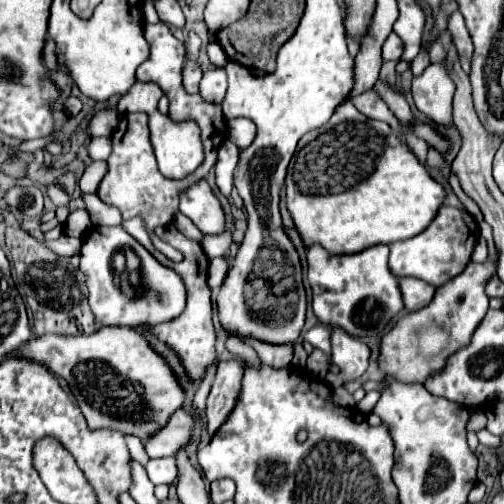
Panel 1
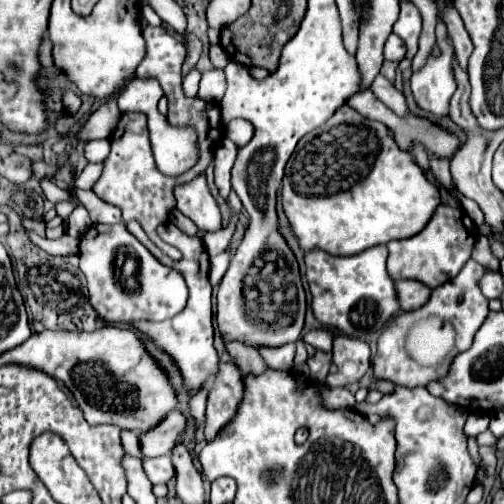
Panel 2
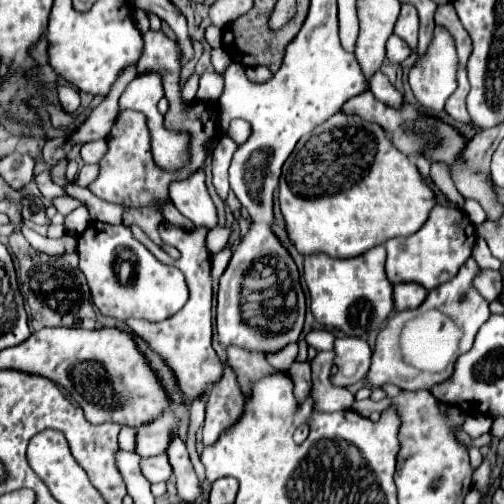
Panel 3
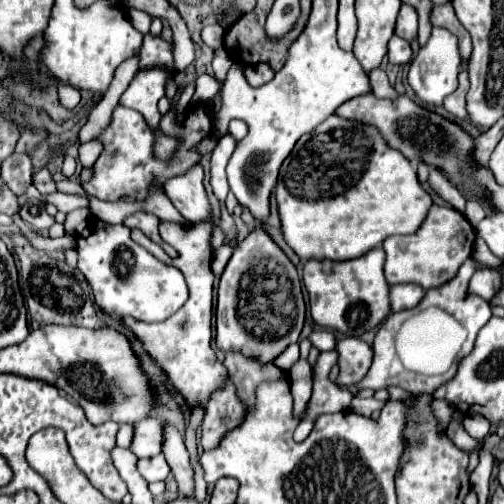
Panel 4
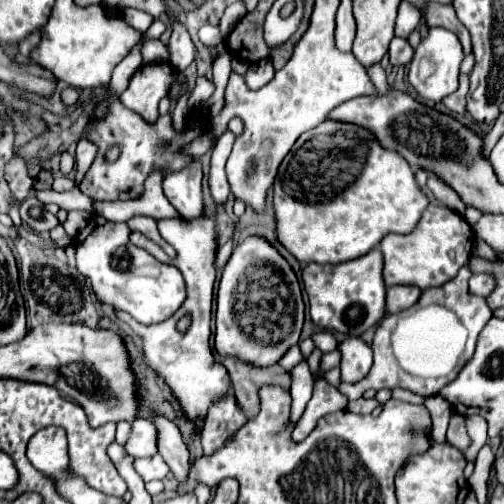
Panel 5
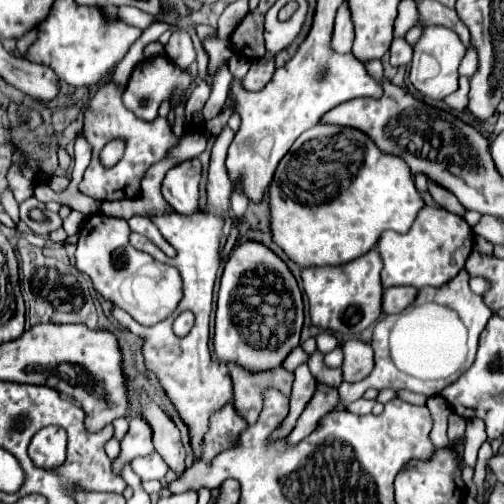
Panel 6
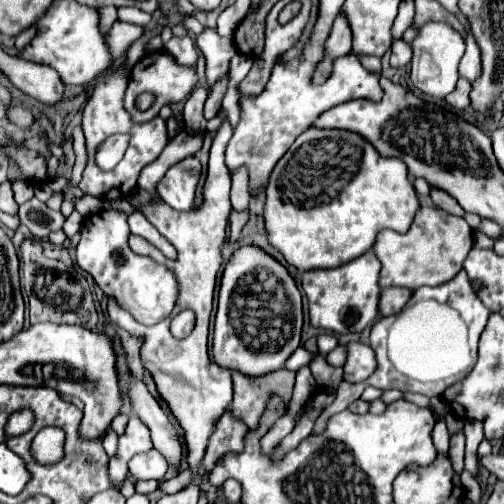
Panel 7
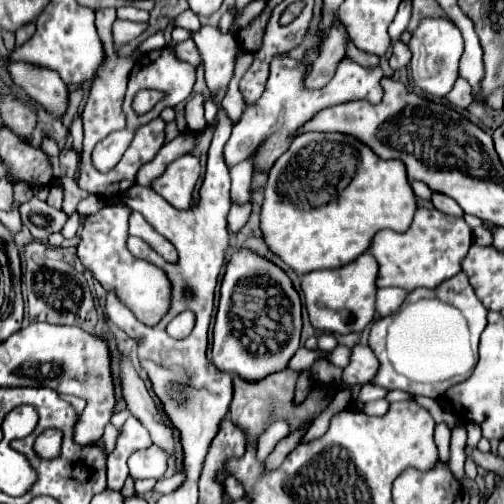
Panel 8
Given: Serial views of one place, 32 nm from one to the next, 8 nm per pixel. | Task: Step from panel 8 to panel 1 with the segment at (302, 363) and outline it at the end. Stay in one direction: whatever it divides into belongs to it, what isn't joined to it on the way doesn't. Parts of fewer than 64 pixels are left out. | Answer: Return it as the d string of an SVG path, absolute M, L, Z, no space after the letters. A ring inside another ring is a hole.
M244 340L248 346L252 346L258 354L260 354L260 360L270 366L270 368L290 368L292 366L292 356L294 356L294 344L284 344L284 346L272 346L272 344L258 344L258 342L248 342Z

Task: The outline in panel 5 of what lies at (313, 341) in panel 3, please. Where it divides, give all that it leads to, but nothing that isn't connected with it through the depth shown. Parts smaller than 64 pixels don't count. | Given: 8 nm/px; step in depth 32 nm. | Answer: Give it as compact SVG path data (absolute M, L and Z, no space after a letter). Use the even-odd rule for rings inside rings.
M318 332L312 336L312 340L320 352L332 352L338 346L338 340L334 338L332 332Z

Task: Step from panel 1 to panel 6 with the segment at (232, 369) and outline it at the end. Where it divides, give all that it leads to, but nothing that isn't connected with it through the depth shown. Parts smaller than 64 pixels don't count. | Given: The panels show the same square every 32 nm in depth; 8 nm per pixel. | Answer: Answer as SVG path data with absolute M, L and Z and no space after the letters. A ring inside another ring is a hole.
M226 404L220 412L212 414L210 430L206 434L204 454L202 454L206 464L210 464L212 458L218 456L220 452L234 448L238 444L240 432L244 432L244 426L248 426L248 424L242 420L242 416L236 414L232 404Z

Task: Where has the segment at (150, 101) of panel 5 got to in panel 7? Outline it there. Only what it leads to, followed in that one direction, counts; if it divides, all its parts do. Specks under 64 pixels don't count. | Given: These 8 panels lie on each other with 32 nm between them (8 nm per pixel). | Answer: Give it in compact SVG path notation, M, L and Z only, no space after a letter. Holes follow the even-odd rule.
M164 50L148 52L146 56L142 56L134 64L134 68L130 72L128 90L126 90L126 96L124 96L124 108L132 116L134 122L150 122L152 118L158 116L158 110L162 106L166 106L166 104L170 106L170 104L176 104L176 102L186 100L190 96L194 84L196 84L196 70L192 66L180 66L180 64L176 64L176 60L172 60L172 56L168 52L164 52ZM140 92L152 92L152 94L156 94L156 104L150 110L146 110L146 112L136 110L136 106L134 106L136 96Z

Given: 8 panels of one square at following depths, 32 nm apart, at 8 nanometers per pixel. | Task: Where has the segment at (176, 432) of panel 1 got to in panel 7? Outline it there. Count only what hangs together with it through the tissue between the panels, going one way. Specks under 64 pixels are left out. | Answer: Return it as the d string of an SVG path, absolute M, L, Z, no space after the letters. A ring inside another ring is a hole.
M130 416L124 434L118 438L118 450L108 462L108 474L112 484L122 484L124 482L124 466L136 452L148 452L152 448L150 432L144 428L144 424L136 418Z

